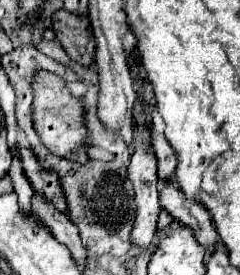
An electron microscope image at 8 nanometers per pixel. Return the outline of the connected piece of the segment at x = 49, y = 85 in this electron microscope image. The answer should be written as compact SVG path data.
M36 71L34 79L32 79L32 93L34 93L34 101L32 101L32 123L34 129L38 133L38 137L42 139L42 143L50 149L50 153L76 161L76 163L86 163L88 155L78 151L80 143L86 143L86 129L84 129L84 105L80 99L72 97L70 91L66 89L62 77L50 73L50 71Z

